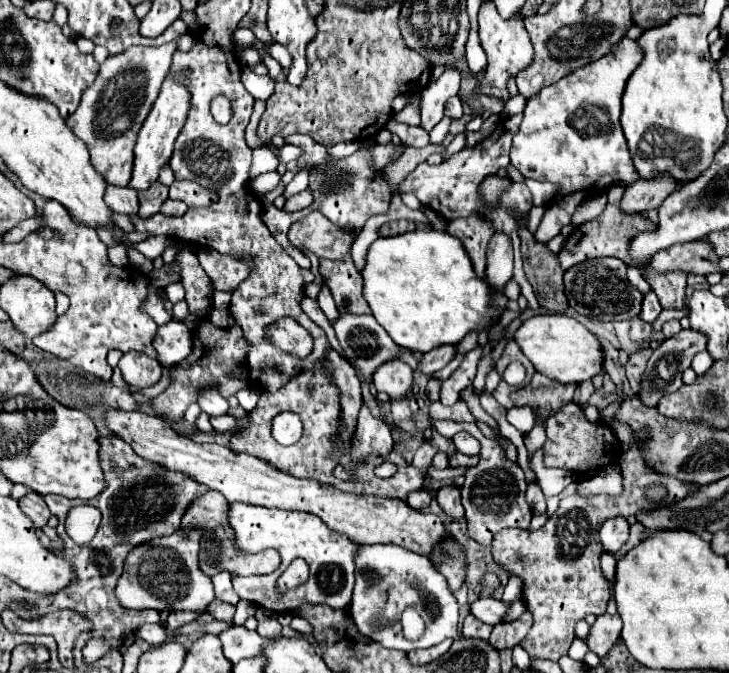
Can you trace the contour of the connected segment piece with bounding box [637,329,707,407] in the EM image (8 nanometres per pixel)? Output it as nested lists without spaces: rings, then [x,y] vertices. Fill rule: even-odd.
[[[683,329],[681,333],[677,333],[675,337],[669,337],[665,339],[651,355],[651,359],[647,361],[647,369],[645,369],[645,375],[641,379],[641,387],[637,391],[637,395],[641,397],[641,401],[649,407],[655,407],[661,399],[661,395],[665,393],[673,393],[677,391],[683,381],[681,381],[681,373],[691,365],[693,357],[699,353],[699,351],[705,351],[707,349],[707,337],[701,333],[701,331],[695,331],[695,329]]]

